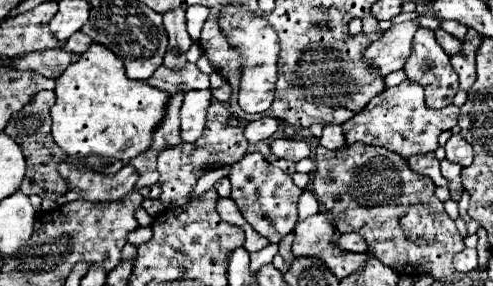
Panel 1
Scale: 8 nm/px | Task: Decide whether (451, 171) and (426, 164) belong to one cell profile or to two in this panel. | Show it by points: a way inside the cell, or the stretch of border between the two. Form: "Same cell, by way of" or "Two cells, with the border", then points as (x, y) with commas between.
Two cells, with the border (440, 160), (441, 172), (442, 175), (450, 182), (449, 187)

